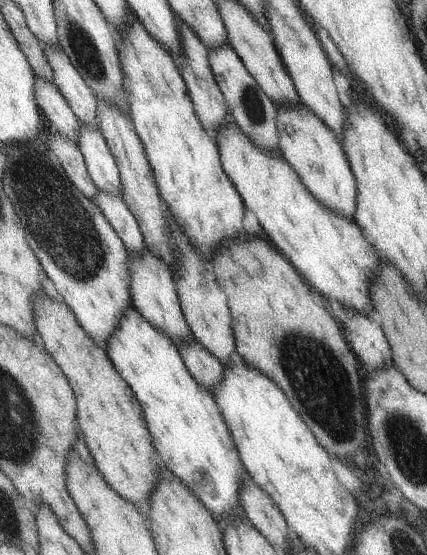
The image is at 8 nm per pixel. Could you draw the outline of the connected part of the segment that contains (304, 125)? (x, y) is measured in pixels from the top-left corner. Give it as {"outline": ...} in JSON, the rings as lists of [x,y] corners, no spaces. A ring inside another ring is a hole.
{"outline":[[[301,103],[292,108],[278,108],[276,122],[281,156],[299,177],[301,184],[325,208],[346,219],[352,218],[357,204],[355,177],[341,142],[332,130],[326,128],[326,124]]]}

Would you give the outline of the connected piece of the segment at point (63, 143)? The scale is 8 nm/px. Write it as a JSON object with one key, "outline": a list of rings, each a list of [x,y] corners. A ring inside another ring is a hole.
{"outline":[[[53,131],[48,136],[48,148],[60,160],[60,164],[72,184],[87,199],[93,200],[97,188],[90,178],[82,152],[80,152],[76,144],[70,142],[70,140],[64,140],[64,136],[60,136],[58,132]]]}

